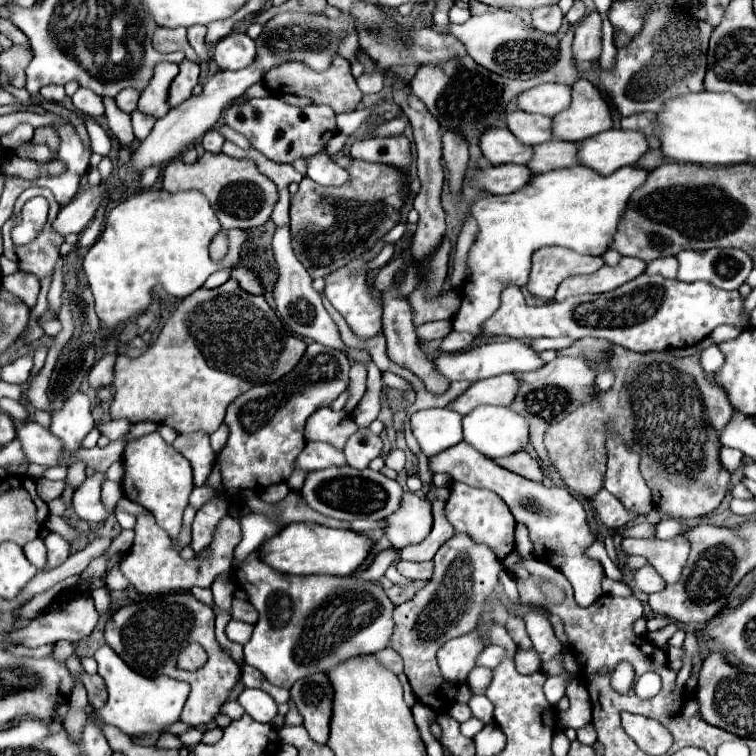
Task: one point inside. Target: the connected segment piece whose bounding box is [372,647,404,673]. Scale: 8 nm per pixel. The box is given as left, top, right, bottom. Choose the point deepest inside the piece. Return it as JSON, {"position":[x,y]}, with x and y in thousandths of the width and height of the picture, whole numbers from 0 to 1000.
{"position":[513,870]}

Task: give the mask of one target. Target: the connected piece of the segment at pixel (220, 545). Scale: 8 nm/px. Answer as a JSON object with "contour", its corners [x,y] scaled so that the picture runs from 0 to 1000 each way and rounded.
{"contour":[[[185,681],[180,692],[180,713],[169,731],[169,737],[161,745],[164,763],[175,769],[175,774],[190,784],[190,787],[206,787],[206,784],[238,784],[251,782],[254,776],[278,778],[287,762],[302,757],[306,750],[310,726],[317,718],[317,694],[312,684],[299,681],[288,694],[280,718],[275,722],[276,730],[272,737],[265,731],[254,739],[241,739],[222,710],[222,705],[206,694],[206,689],[198,681]]]}

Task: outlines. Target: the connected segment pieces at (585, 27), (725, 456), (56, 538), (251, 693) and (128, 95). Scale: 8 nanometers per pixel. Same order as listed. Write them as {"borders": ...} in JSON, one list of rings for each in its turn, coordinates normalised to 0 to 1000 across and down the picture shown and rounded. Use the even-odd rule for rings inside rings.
{"borders":[[[[783,15],[762,36],[762,49],[757,60],[759,78],[788,81],[794,75],[794,65],[796,65],[796,20],[791,15]]],[[[955,591],[952,594],[952,612],[955,612],[955,618],[960,618],[963,623],[974,623],[976,618],[981,618],[984,615],[984,602],[981,602],[981,597],[976,597],[976,594],[963,594],[963,591]]],[[[66,705],[66,710],[61,710],[61,724],[63,724],[63,745],[58,750],[58,755],[77,750],[79,745],[85,745],[85,739],[90,739],[93,734],[93,721],[74,705]]],[[[323,911],[315,922],[315,930],[325,938],[325,943],[333,951],[339,951],[344,956],[354,956],[368,943],[362,925],[354,917],[349,917],[347,911]]],[[[167,115],[164,120],[159,120],[153,126],[153,136],[161,147],[169,147],[175,149],[180,144],[180,136],[183,136],[183,128],[185,128],[185,120],[180,115]]]]}

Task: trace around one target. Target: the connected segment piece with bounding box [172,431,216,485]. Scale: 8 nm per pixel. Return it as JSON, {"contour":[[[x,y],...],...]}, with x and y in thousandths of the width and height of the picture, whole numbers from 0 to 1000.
{"contour":[[[267,570],[235,575],[228,589],[251,610],[254,626],[257,626],[257,642],[270,642],[286,607],[283,597],[278,594],[275,575],[270,575]]]}

